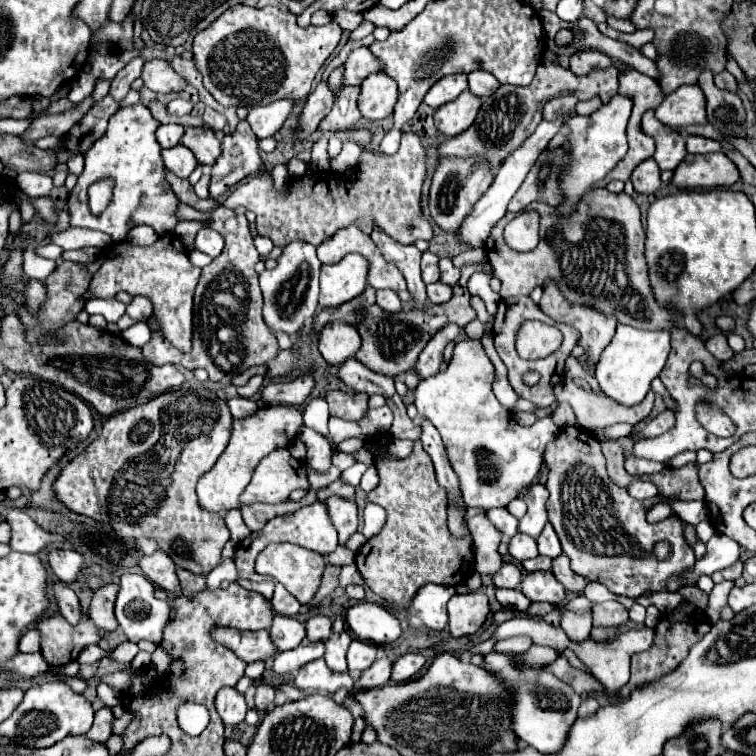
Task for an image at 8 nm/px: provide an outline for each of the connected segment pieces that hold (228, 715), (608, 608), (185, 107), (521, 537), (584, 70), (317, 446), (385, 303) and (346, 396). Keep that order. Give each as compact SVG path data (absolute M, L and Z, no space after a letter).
M226 686L216 694L216 710L224 724L240 724L248 712L246 698L236 688Z
M602 602L592 608L592 618L594 618L594 626L618 628L628 620L628 614L626 608L618 602Z
M174 98L170 104L168 104L168 112L170 114L178 114L178 116L184 116L184 114L190 114L192 110L192 104L188 100L182 100L182 98Z
M516 534L512 540L510 540L510 554L522 562L526 558L534 558L538 556L538 548L536 548L536 540L526 536L526 534Z
M582 50L570 56L570 70L574 74L590 74L592 70L604 70L610 66L612 60L598 50Z
M302 426L298 430L298 438L308 446L308 454L306 454L306 464L316 470L316 472L326 472L332 466L332 446L328 444L328 440L314 432L312 428Z
M378 290L376 292L376 302L386 312L400 312L402 310L402 302L400 302L400 298L394 290Z
M328 390L326 402L330 406L330 414L342 420L358 422L368 412L368 394L364 392L342 392L342 390Z

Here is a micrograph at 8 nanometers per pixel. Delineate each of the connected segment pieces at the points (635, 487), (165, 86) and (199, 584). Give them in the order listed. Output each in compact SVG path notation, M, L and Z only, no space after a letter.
M638 478L634 480L632 486L628 486L628 492L636 500L646 500L646 498L654 498L656 496L654 484L648 484L646 480L638 480Z
M160 58L146 62L140 78L144 80L146 88L162 94L178 94L188 86L188 82L178 72L174 72L174 68L166 60Z
M176 568L176 574L178 574L178 580L180 580L180 586L182 586L182 592L186 598L194 598L198 592L204 590L206 586L206 578L202 576L196 576L192 572L186 572L184 568Z

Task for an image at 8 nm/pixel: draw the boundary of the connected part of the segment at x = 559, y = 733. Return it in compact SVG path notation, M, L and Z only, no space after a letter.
M490 652L484 656L484 660L486 668L498 674L510 686L510 690L514 690L514 730L518 738L542 754L560 752L568 740L568 732L574 720L578 718L580 696L568 684L562 684L562 680L558 680L544 668L516 670L512 654Z

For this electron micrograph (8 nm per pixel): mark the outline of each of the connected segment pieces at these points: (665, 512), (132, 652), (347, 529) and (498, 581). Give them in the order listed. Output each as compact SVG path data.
M656 504L650 512L648 512L648 522L660 522L664 518L672 516L672 508L668 504Z
M122 642L122 644L118 644L112 652L108 652L108 658L112 658L114 662L118 662L118 664L122 664L122 666L128 666L128 664L134 660L136 654L138 654L138 646L136 646L136 644L132 644L132 642Z
M334 496L334 498L326 500L326 506L328 506L328 516L330 516L334 528L338 530L340 544L346 546L346 540L358 528L358 508L356 508L356 502Z
M504 564L500 572L494 574L496 588L518 588L520 586L520 570L514 564Z

